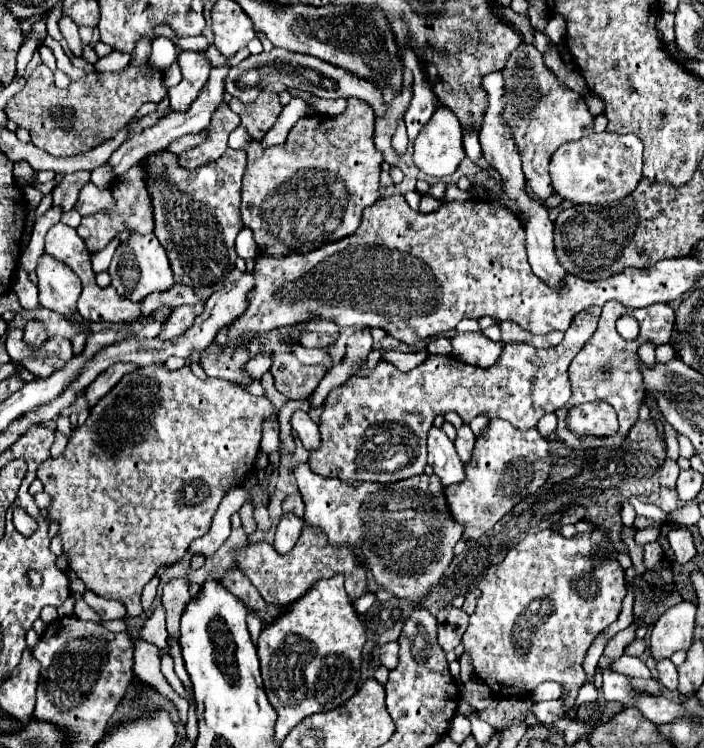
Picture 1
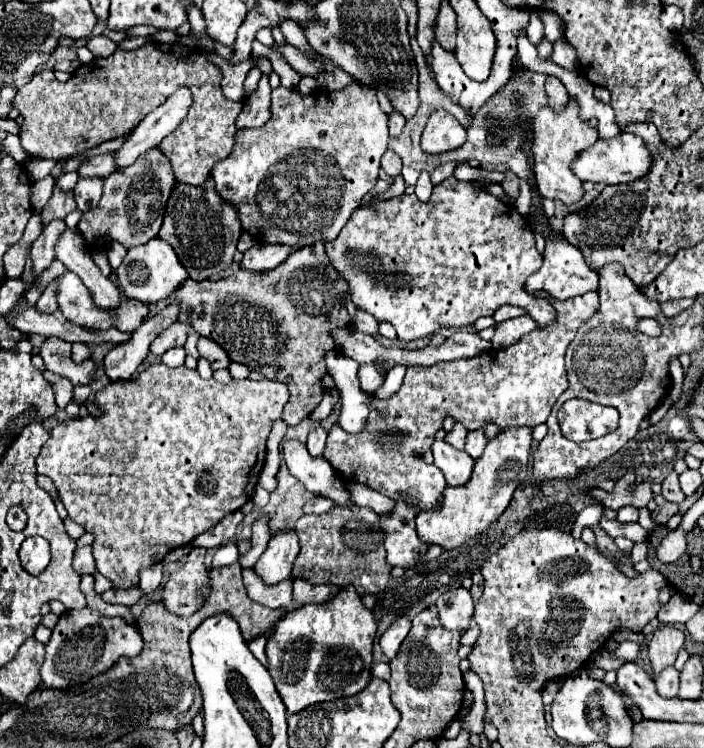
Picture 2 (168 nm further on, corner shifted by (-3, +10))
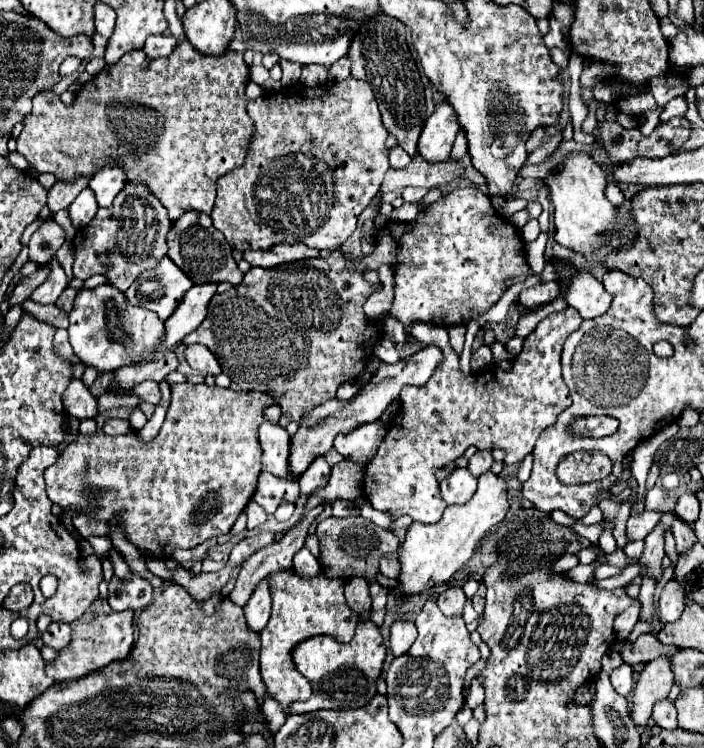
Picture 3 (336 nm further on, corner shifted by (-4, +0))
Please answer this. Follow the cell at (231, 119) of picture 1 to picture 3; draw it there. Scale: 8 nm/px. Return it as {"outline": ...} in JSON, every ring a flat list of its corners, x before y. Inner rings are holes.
{"outline":[[188,42,176,46,170,56,150,60,148,70,142,68,144,62,146,54,142,50,124,54,124,58,106,66,92,82,82,86,72,106,64,106,54,92,38,94,34,98,34,110,16,140,18,152,26,156,30,166,38,172,54,174,58,182,74,182,82,176,92,178,104,166,120,166,126,172,126,182,148,184,148,190,156,194,172,222,188,210,210,214,216,198,216,180,244,164,254,138,252,118,246,112,250,68,242,52,228,48,222,56,202,56]]}

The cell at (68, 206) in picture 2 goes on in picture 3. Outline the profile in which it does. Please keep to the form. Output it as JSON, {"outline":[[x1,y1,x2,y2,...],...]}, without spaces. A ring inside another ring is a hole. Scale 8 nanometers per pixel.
{"outline":[[48,218,30,238,28,260,44,266,48,260,54,258,54,254,62,244,64,244,64,230,54,220]]}

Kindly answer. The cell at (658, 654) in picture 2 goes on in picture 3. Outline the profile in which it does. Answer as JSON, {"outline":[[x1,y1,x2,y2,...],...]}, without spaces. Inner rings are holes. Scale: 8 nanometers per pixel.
{"outline":[[660,656,648,662,636,682,632,694,632,708,630,718,634,726,648,726,650,714,656,702,664,700,672,688,672,668,666,656]]}

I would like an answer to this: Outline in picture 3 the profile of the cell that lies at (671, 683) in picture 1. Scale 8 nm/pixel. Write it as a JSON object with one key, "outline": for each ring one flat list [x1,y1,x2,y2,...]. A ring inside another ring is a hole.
{"outline":[[666,698,662,702,658,702,654,706,654,712,652,712,652,720,656,726,664,728,664,730,676,730,678,728,678,722,676,722,676,708,674,704]]}

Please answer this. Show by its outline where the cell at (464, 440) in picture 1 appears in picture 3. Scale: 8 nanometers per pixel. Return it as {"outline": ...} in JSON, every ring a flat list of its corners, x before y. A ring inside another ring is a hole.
{"outline":[[478,450,470,460,468,460,468,470,478,478,480,474,488,472,494,464,494,458,490,454,490,450]]}

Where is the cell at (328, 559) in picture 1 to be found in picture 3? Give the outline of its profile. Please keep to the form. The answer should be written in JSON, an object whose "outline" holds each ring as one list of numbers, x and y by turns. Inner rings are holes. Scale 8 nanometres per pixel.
{"outline":[[330,516,318,524,316,536,320,540,324,574,328,578,340,578,340,580,350,580,352,576,364,576,368,582,376,582,378,560,384,554,396,552,400,546,398,538,392,532,372,524,362,516,348,516,348,518]]}

